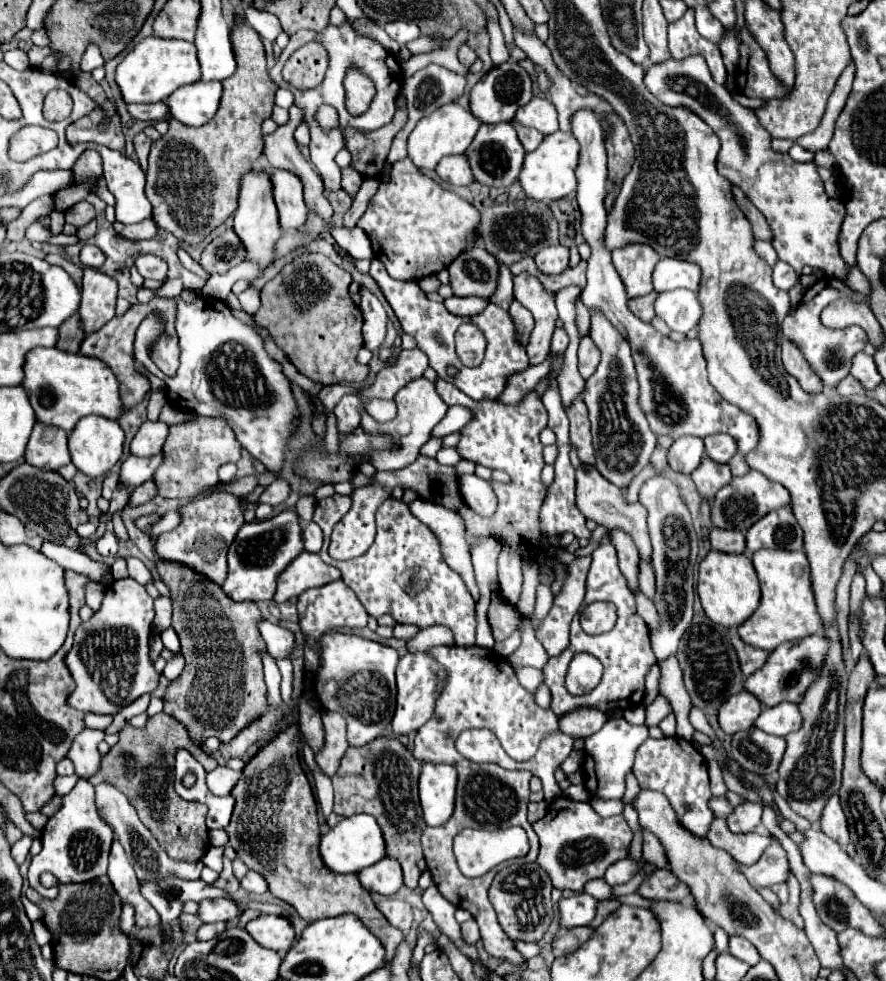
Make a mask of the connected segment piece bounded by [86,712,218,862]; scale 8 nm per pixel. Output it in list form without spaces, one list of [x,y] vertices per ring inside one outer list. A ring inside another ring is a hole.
[[[156,714],[152,718],[148,718],[146,726],[144,728],[132,728],[126,724],[126,728],[120,732],[120,740],[114,748],[110,748],[110,752],[102,758],[100,762],[100,770],[92,776],[92,778],[86,778],[90,784],[96,786],[96,782],[102,782],[102,780],[108,780],[112,782],[114,786],[118,786],[120,792],[124,792],[128,796],[128,800],[132,802],[132,806],[136,808],[142,824],[158,838],[158,844],[164,848],[164,852],[174,858],[174,860],[180,860],[180,862],[198,862],[210,842],[208,842],[208,828],[204,824],[204,816],[206,816],[206,806],[204,804],[198,804],[198,802],[188,802],[188,800],[182,800],[178,798],[178,794],[172,790],[172,778],[174,778],[174,754],[178,748],[186,748],[186,750],[192,750],[192,754],[200,760],[200,764],[206,768],[206,770],[214,770],[218,766],[218,762],[212,758],[212,754],[204,752],[202,750],[202,744],[198,744],[196,740],[190,738],[186,726],[182,722],[178,722],[176,718],[168,716],[168,714]]]

